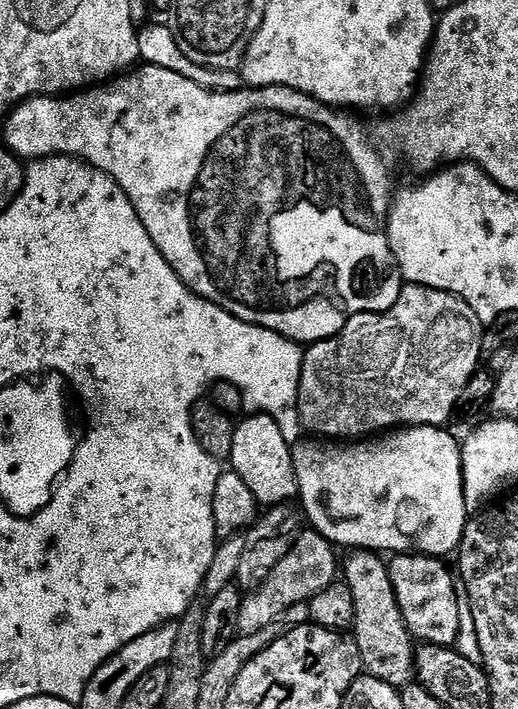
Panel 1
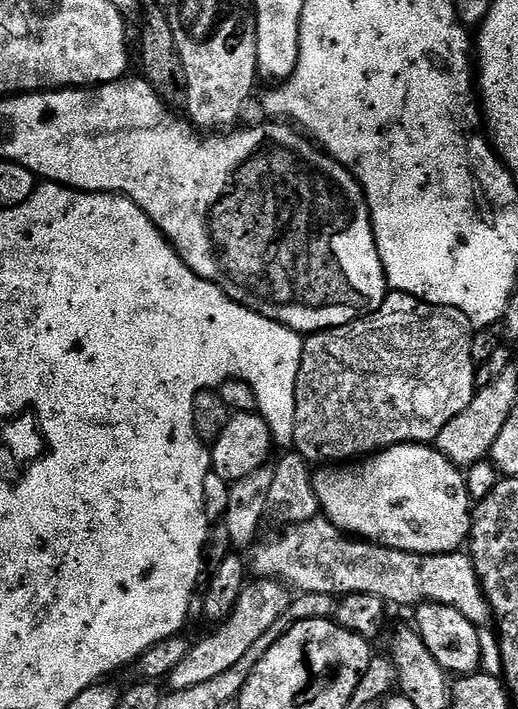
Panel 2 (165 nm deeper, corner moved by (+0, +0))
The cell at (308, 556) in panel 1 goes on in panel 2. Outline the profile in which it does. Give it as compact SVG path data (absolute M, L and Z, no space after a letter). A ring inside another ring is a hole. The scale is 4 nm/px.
M256 578L245 583L242 598L238 598L238 606L234 606L232 615L219 625L220 630L213 636L200 640L197 644L195 641L189 647L186 658L182 658L182 662L178 662L178 666L174 666L174 670L166 677L166 684L169 684L167 687L174 692L191 690L193 686L210 682L210 678L218 678L218 674L230 670L230 666L235 666L245 656L246 650L250 650L250 645L263 632L270 630L277 618L282 618L282 614L286 614L293 599L293 593L279 580Z

